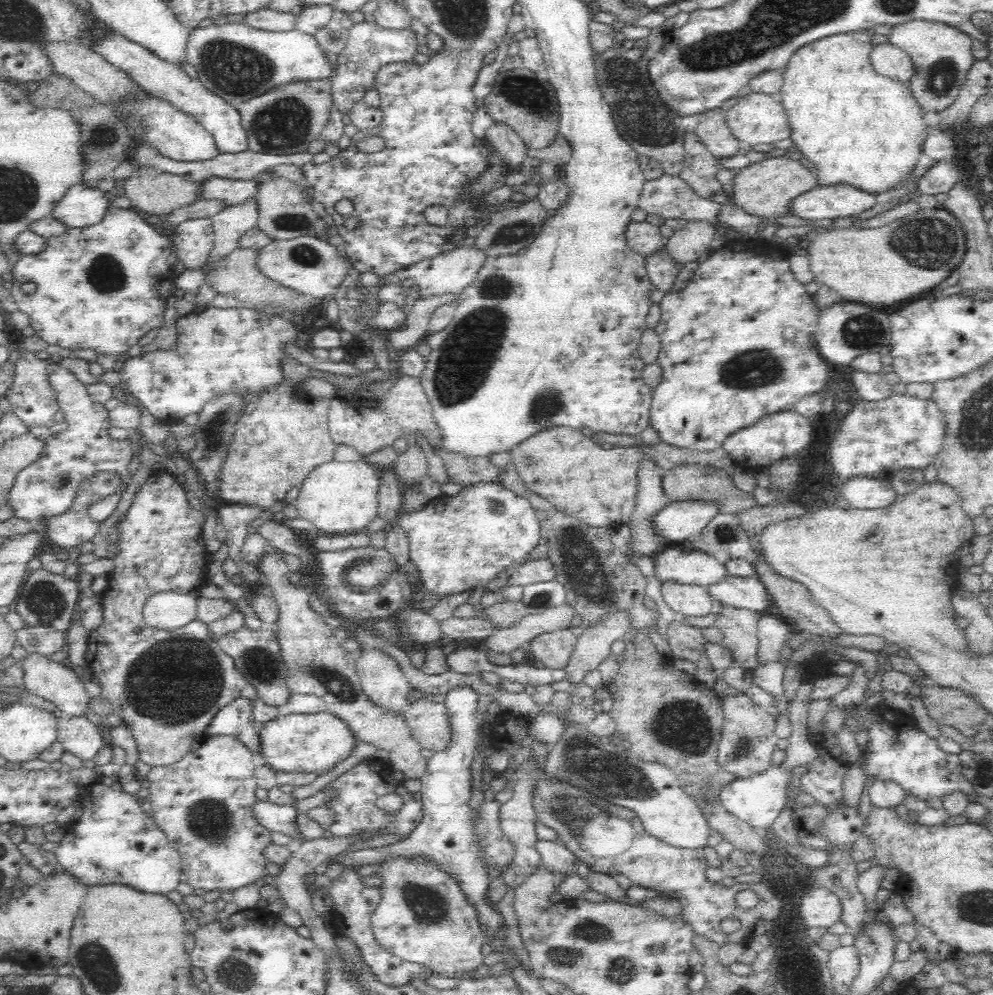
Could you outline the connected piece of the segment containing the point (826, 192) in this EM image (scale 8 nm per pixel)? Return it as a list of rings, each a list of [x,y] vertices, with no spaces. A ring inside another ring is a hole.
[[[818,185],[794,198],[790,215],[812,221],[840,219],[860,214],[872,208],[876,202],[874,193],[867,193],[852,185]]]

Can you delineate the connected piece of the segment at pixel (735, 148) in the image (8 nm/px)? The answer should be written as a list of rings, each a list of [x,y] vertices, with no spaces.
[[[722,109],[710,110],[703,114],[694,133],[700,138],[704,147],[716,160],[732,159],[743,146],[729,130]]]

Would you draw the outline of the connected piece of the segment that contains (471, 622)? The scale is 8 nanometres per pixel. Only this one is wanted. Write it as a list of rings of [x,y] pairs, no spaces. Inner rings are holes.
[[[448,618],[440,623],[441,636],[444,641],[453,641],[461,639],[486,640],[496,631],[500,631],[498,627],[494,627],[487,618]]]

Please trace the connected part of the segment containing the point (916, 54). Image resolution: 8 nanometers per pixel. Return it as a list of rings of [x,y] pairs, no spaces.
[[[914,19],[892,25],[887,40],[910,55],[915,74],[908,87],[924,113],[942,112],[954,103],[976,60],[972,56],[970,35],[944,23]]]

